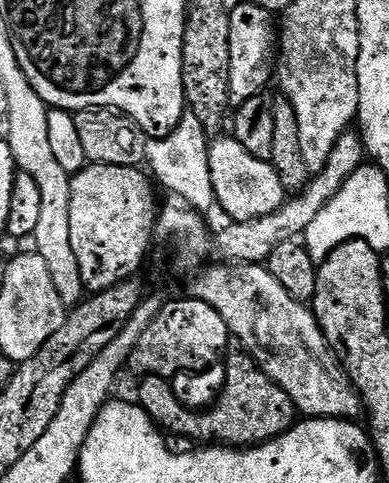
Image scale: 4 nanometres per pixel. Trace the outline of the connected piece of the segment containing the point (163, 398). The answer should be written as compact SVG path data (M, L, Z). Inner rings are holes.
M236 342L228 345L225 384L219 396L216 397L214 403L207 410L189 410L185 408L172 392L171 383L163 376L146 376L139 382L141 384L138 403L140 407L146 410L146 414L150 414L152 421L160 425L165 433L171 434L173 432L176 436L193 436L194 439L200 440L196 442L219 442L224 446L264 444L267 440L273 440L286 430L290 430L298 419L298 413L291 398L259 368L255 360L247 352L243 351L239 343Z

